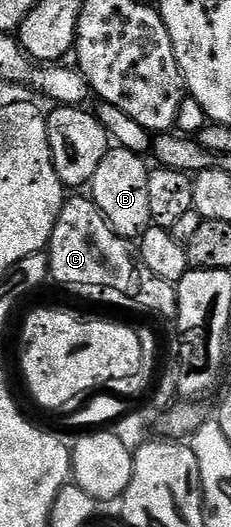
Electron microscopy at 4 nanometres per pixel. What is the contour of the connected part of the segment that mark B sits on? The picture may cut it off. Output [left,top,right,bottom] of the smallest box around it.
[89,145,152,240]

